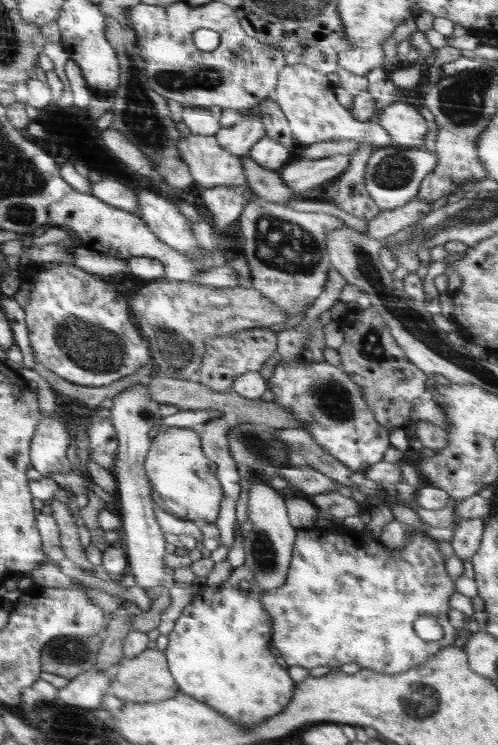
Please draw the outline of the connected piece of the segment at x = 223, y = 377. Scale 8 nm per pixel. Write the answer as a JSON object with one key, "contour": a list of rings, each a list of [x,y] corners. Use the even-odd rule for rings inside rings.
{"contour":[[[249,328],[226,335],[218,335],[214,339],[204,340],[204,355],[195,379],[199,384],[217,391],[231,389],[232,382],[246,372],[260,372],[262,365],[276,355],[277,334],[270,329]]]}

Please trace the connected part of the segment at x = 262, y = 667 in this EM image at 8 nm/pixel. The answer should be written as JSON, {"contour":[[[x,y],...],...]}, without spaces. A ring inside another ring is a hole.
{"contour":[[[243,564],[230,572],[229,578],[217,592],[210,592],[206,585],[201,587],[167,634],[169,643],[164,650],[169,671],[182,693],[193,696],[197,701],[222,713],[229,722],[247,729],[267,721],[272,715],[280,714],[292,700],[296,684],[288,675],[288,667],[278,665],[270,653],[268,646],[273,630],[268,613],[262,606],[262,590],[253,580],[252,571]]]}

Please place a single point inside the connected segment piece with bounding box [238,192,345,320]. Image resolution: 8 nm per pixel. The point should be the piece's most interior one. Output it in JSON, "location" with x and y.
{"location":[286,251]}

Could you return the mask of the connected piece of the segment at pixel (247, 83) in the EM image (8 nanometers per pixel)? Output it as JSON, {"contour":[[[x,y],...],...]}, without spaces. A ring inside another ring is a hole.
{"contour":[[[184,1],[170,5],[138,4],[128,8],[127,18],[129,25],[137,36],[139,55],[144,59],[147,81],[156,94],[176,100],[180,104],[188,104],[191,107],[214,109],[252,109],[256,108],[264,99],[272,96],[277,85],[278,74],[287,64],[283,52],[272,45],[264,44],[255,38],[248,36],[234,10],[226,4],[212,1],[206,6],[190,6]],[[199,28],[209,28],[220,34],[220,46],[208,52],[202,52],[194,46],[193,34]]]}

